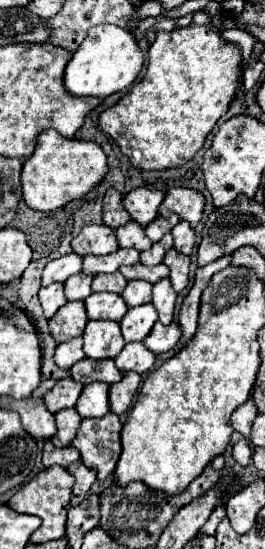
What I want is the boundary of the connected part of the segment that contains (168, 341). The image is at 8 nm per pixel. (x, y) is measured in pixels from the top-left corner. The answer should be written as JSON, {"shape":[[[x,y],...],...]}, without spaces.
{"shape":[[[155,323],[155,327],[151,329],[151,335],[147,335],[147,339],[143,341],[143,345],[153,351],[155,355],[161,355],[161,353],[167,353],[171,351],[177,341],[181,337],[181,329],[177,323],[171,323],[171,325],[163,325],[163,323]]]}

